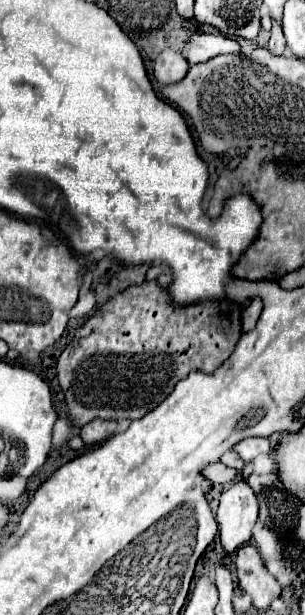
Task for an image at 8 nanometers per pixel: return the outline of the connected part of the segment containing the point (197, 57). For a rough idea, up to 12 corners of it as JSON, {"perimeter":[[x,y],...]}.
{"perimeter":[[194,34],[182,54],[200,64],[218,54],[240,54],[232,38]]}

